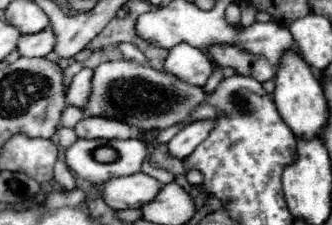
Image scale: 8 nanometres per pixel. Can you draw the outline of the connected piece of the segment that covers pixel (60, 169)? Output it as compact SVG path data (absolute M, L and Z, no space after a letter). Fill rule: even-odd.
M58 159L56 165L54 165L54 179L62 185L62 189L68 189L68 191L70 191L70 189L76 187L72 173L70 173L68 165L66 165L62 159Z

